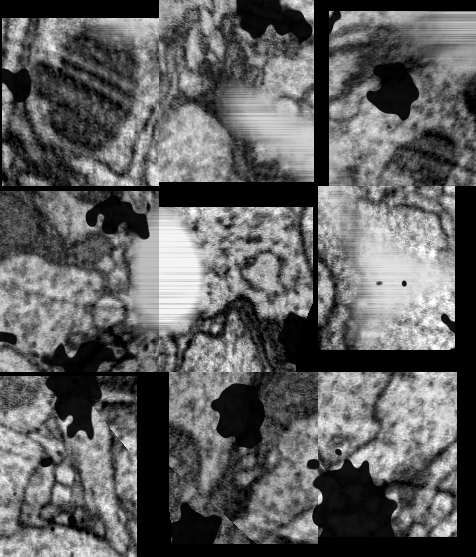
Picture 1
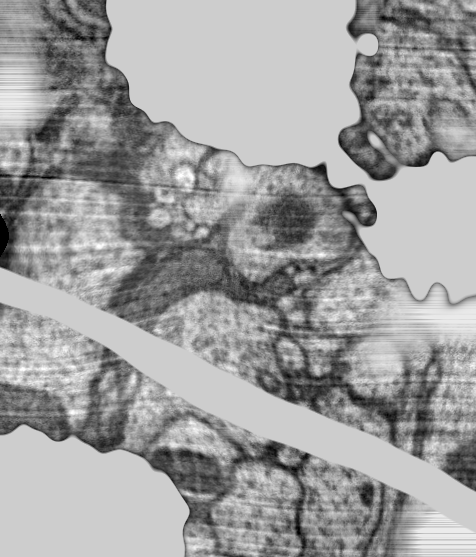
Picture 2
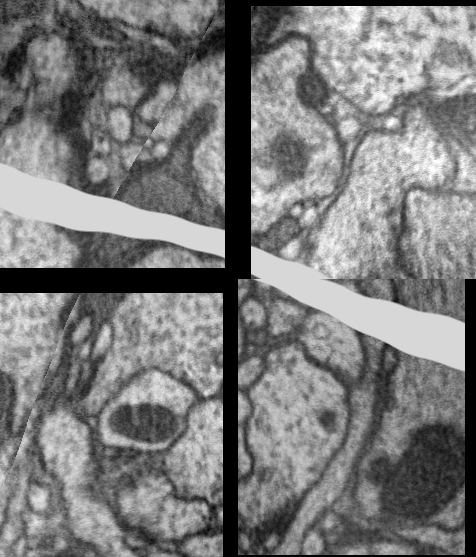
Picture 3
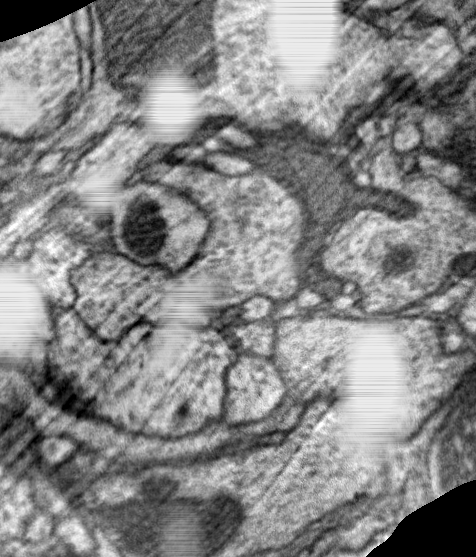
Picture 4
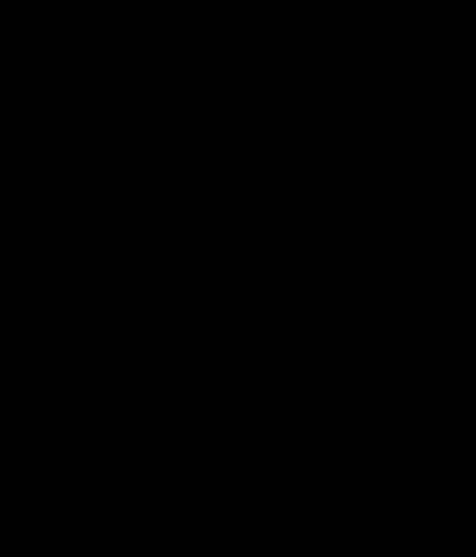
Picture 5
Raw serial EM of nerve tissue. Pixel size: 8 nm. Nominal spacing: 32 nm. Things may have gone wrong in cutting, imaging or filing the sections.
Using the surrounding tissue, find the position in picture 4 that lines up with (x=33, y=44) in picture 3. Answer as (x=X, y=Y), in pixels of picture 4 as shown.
(x=442, y=31)

